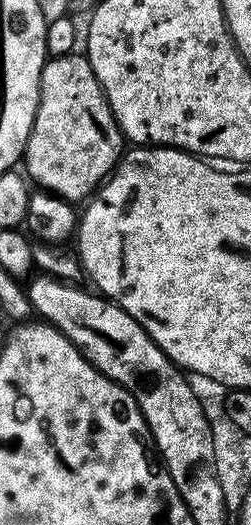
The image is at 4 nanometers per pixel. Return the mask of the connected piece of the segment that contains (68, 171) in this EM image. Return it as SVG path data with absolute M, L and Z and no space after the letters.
M73 52L63 57L51 57L41 71L39 102L25 150L26 176L34 184L36 181L40 190L54 193L64 201L83 203L115 172L119 158L124 152L125 138L111 113L111 108L107 105L107 97L99 85L99 80L93 75L93 67L87 62L86 56Z

